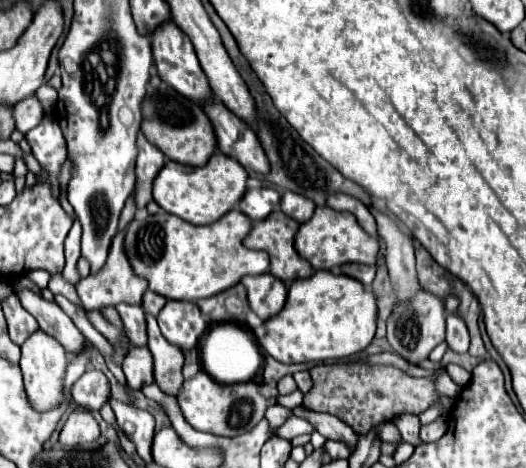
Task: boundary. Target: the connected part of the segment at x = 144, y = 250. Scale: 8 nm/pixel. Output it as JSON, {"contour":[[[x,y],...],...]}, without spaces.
{"contour":[[[159,209],[155,215],[137,215],[125,229],[123,245],[133,271],[147,279],[151,291],[167,299],[197,301],[237,285],[245,275],[261,275],[269,271],[267,253],[251,251],[241,243],[249,229],[251,219],[239,209],[231,209],[215,223],[203,227]]]}

